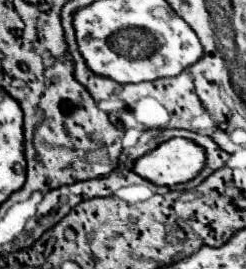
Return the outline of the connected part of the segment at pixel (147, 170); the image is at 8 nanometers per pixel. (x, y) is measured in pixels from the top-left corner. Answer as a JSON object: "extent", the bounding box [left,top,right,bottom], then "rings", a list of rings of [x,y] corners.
{"extent":[135,137,205,185],"rings":[[[175,137],[135,161],[135,173],[155,185],[179,185],[195,179],[205,167],[205,149],[191,139]]]}

